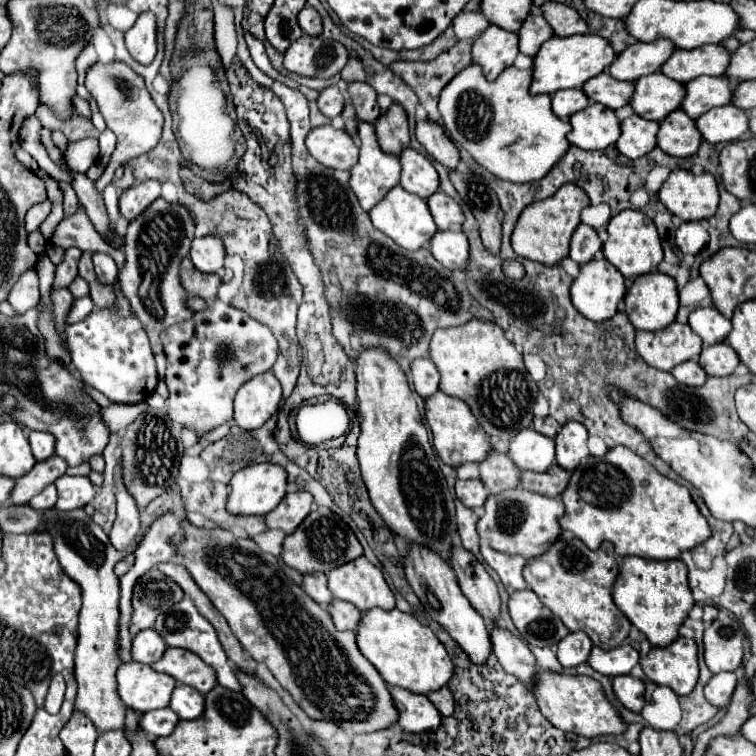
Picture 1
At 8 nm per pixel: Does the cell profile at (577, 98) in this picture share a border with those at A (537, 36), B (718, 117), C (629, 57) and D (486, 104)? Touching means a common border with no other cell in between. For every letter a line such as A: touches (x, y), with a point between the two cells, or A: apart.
A: apart
B: apart
C: apart
D: touches (553, 111)

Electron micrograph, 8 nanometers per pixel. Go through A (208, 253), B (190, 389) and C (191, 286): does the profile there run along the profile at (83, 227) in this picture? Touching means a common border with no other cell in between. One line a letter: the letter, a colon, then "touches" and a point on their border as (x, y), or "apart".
A: apart
B: apart
C: apart

